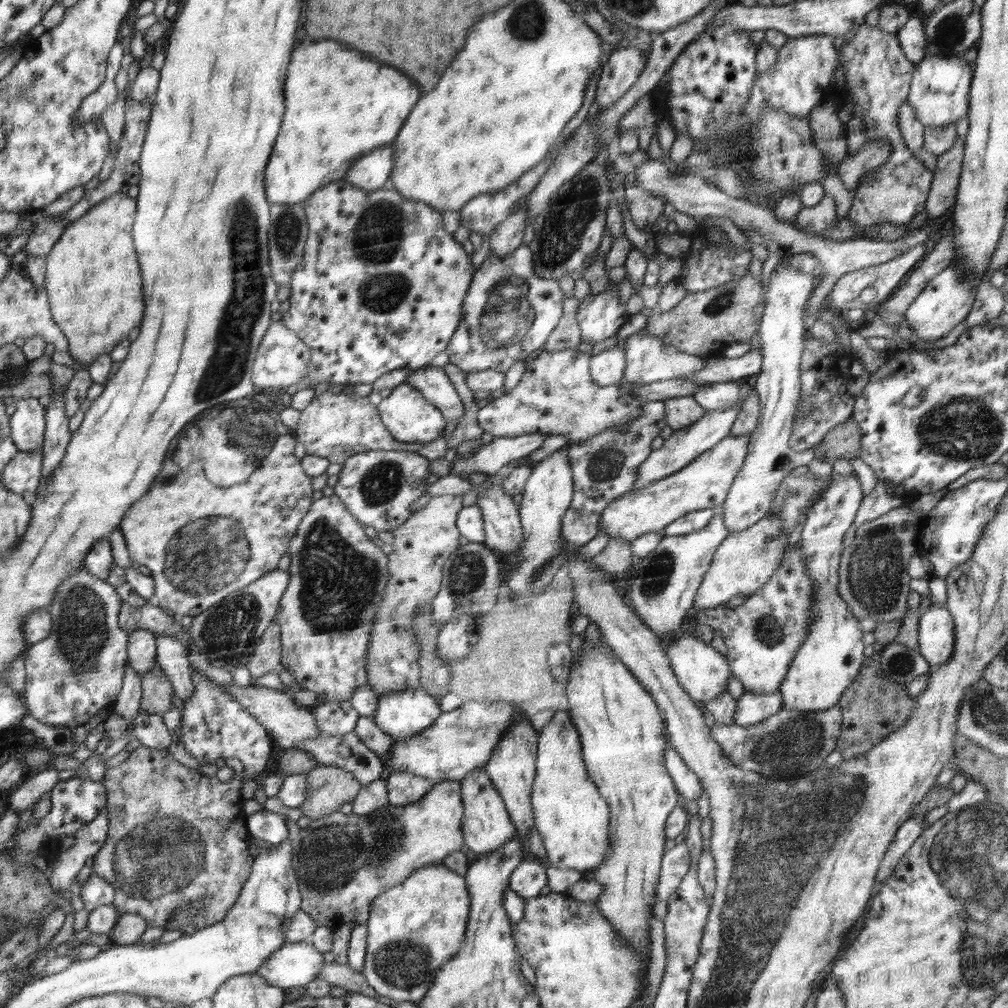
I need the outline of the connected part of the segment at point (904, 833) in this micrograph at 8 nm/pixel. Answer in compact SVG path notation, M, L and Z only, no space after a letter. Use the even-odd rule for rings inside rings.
M925 813L914 815L900 826L876 873L875 882L877 885L883 883L892 874L914 841L924 832L926 827L924 817Z

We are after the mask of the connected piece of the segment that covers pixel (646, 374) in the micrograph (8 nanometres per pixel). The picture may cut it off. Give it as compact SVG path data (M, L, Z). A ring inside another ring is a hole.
M645 330L632 333L626 339L625 355L626 366L623 372L623 378L629 382L650 384L658 380L668 380L669 378L681 378L687 374L693 374L697 370L702 370L705 365L705 359L682 352L673 346L666 346L653 334L647 334Z

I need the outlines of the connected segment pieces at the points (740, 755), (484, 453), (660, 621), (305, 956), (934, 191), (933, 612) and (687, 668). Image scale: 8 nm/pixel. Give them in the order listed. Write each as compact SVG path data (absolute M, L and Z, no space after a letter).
M834 705L813 714L788 711L782 707L776 715L756 725L742 727L720 725L714 722L710 728L712 738L720 745L723 753L744 770L760 773L774 780L787 781L803 778L825 764L824 759L837 750L841 733L842 714L839 705Z
M540 433L521 434L520 436L494 437L488 445L481 445L478 452L469 457L457 455L456 461L452 462L451 474L460 475L461 472L483 472L494 474L519 458L525 458L534 450L538 450L544 443L546 436Z
M723 506L715 507L712 520L700 530L682 536L663 536L657 547L640 561L640 566L636 570L636 578L630 584L630 602L634 606L635 613L640 620L662 640L670 640L674 632L680 628L682 620L687 616L687 612L693 607L694 597L698 587L709 569L713 554L718 545L730 536L729 530L724 526Z
M312 942L284 944L256 973L281 989L306 987L323 970L325 962L322 954Z
M957 137L953 147L941 154L936 162L936 170L932 176L932 183L925 212L929 218L944 215L952 209L958 194L958 184L963 166L965 141Z
M930 605L918 626L919 654L933 667L946 664L956 644L950 611L945 605Z
M692 634L680 637L676 635L670 646L665 650L665 654L678 683L695 701L708 702L727 692L728 677L731 672L728 662L725 660L725 656L722 656L711 645L708 646L708 644L701 642Z

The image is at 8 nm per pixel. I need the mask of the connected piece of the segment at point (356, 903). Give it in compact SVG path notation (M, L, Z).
M442 781L435 782L434 788L428 793L424 794L424 798L413 802L406 806L394 806L386 803L376 807L373 811L365 815L359 814L344 814L341 812L334 812L326 814L324 817L312 819L310 823L301 828L297 837L292 840L292 854L296 854L296 874L300 874L300 886L304 886L304 912L307 912L313 919L317 927L326 927L329 931L335 933L340 928L348 926L348 930L354 930L356 926L365 924L368 920L371 905L379 894L391 889L393 886L402 884L413 872L417 872L420 868L426 866L437 866L442 864L443 860L451 853L456 853L462 848L465 843L463 838L463 821L466 810L464 808L463 798L460 798L460 781Z

